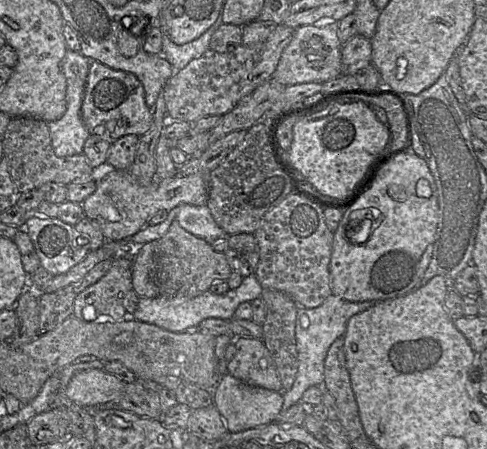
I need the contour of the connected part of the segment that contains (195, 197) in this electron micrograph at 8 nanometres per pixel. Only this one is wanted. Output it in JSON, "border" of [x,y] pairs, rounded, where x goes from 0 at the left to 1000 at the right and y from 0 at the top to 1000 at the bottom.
{"border":[[[230,379],[197,403],[199,416],[168,461],[179,486],[209,514],[218,539],[259,539],[296,508],[324,470],[349,470],[370,454],[423,457],[429,423],[429,385],[386,392],[361,390],[322,401],[308,414],[287,412],[263,381]]]}

